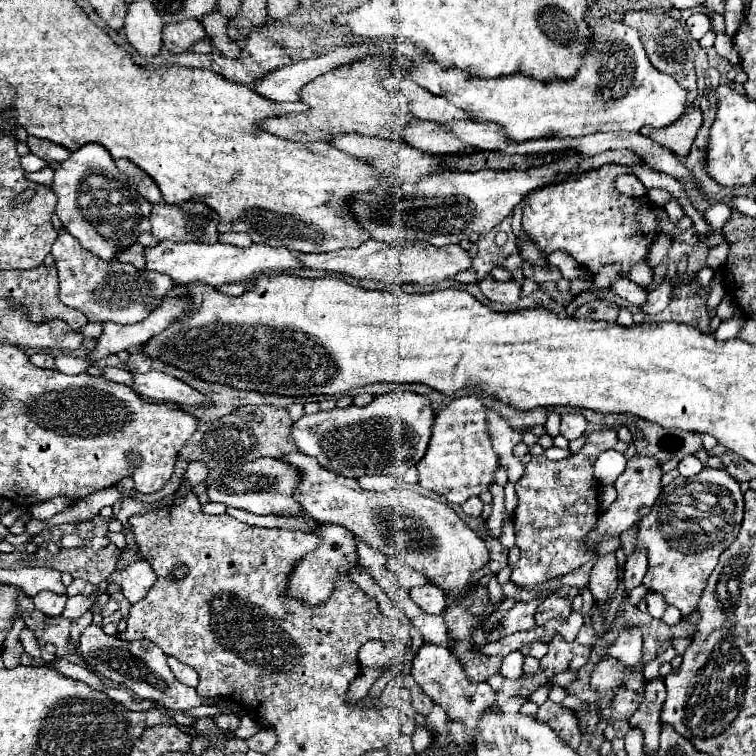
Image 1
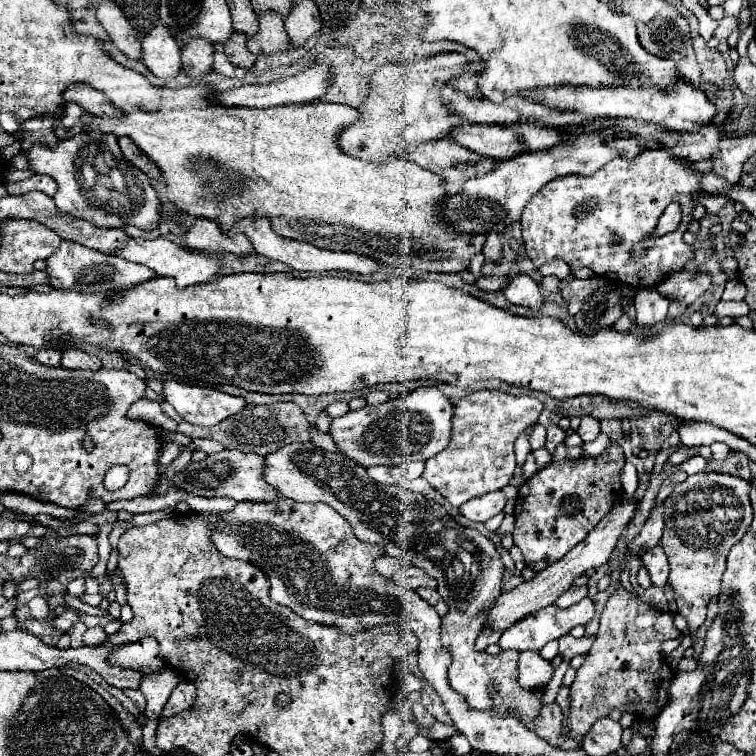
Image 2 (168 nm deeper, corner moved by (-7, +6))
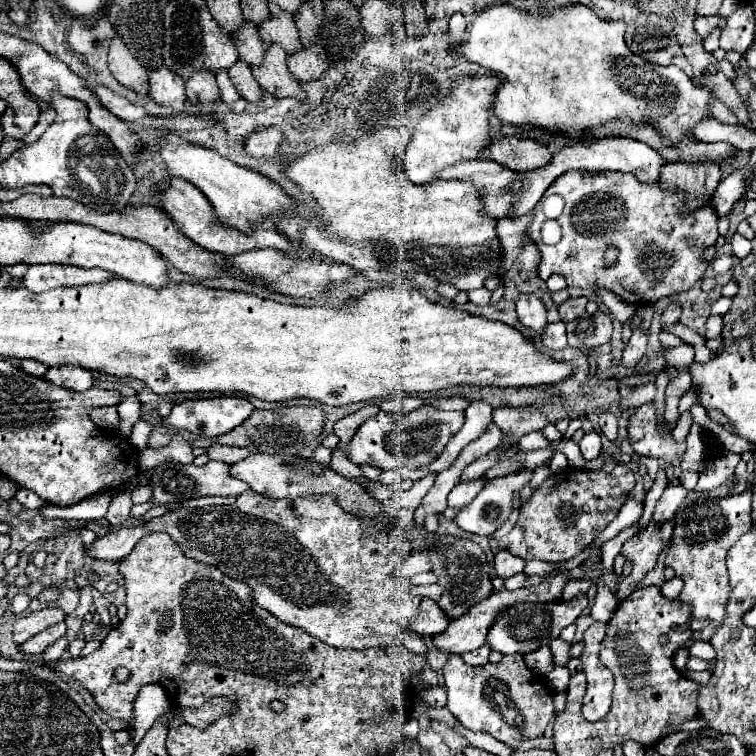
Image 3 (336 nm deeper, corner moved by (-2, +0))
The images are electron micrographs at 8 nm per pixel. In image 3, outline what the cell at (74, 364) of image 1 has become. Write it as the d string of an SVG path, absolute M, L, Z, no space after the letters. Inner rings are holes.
M61 366L61 368L49 368L45 378L57 386L83 392L93 386L93 374L91 370L83 370L77 366Z

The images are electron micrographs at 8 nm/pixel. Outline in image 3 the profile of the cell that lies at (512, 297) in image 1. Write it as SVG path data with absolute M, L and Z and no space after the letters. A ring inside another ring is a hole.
M521 294L517 298L517 316L523 326L533 328L533 330L543 330L547 324L545 316L545 306L535 294Z

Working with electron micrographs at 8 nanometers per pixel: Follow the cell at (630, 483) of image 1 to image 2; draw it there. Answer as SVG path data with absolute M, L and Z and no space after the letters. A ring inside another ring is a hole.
M624 496L624 500L620 500L620 504L614 504L612 512L610 512L604 520L600 520L600 524L598 524L576 548L572 548L562 560L558 560L556 564L550 564L550 566L544 568L542 572L536 572L536 576L534 576L532 580L522 582L522 584L516 586L514 590L500 594L500 596L492 602L492 606L488 608L484 628L502 632L504 628L512 626L516 620L528 616L528 612L536 612L536 610L540 610L540 608L544 608L544 606L548 606L548 604L554 604L554 600L558 600L558 596L560 596L562 592L566 592L566 590L574 584L574 580L576 580L578 576L582 576L586 570L604 566L604 564L608 562L608 558L610 558L616 542L618 542L620 532L628 526L630 518L634 516L634 510L636 510L636 500L634 500L632 496Z

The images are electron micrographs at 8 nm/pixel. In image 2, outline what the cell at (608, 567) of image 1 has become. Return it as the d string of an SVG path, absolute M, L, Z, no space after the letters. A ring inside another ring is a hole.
M622 586L616 588L602 612L596 640L570 686L570 714L566 718L568 738L582 744L592 724L610 710L632 712L638 720L654 720L660 714L668 702L668 690L674 678L674 670L662 656L660 646L664 640L680 636L672 620L672 612L662 612L650 602L636 600L632 592ZM628 690L636 692L636 700L628 700Z

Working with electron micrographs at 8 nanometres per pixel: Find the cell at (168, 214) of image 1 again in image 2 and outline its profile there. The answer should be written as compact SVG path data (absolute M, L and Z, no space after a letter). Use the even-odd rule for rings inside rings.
M198 218L194 226L184 234L184 240L194 250L204 252L230 252L236 256L256 256L256 250L252 248L252 242L238 240L238 238L226 238L220 232L220 226L216 220Z

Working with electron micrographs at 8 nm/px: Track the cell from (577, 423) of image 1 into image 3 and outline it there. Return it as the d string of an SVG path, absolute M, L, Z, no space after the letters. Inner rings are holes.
M595 430L585 432L585 436L579 442L579 448L581 448L581 454L583 454L585 460L597 458L599 450L601 450L601 438L599 438L599 434Z

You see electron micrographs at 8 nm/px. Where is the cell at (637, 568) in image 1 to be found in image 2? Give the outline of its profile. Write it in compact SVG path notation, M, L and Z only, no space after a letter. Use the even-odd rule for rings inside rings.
M658 504L652 508L652 512L650 512L646 524L642 526L640 534L628 544L630 554L638 554L636 548L640 548L640 544L646 544L644 548L648 548L648 550L654 548L662 538L662 530L664 530L664 504Z

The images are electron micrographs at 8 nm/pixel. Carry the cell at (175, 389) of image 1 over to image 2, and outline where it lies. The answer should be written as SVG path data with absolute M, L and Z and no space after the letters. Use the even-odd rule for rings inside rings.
M176 380L164 382L164 398L174 406L184 422L198 426L220 424L246 406L246 400L240 396L230 396L216 388L188 386Z

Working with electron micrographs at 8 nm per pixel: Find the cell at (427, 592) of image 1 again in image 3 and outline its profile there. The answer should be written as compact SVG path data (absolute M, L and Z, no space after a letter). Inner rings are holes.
M423 598L421 606L419 606L419 616L411 624L411 628L421 636L435 636L435 634L443 632L447 628L447 624L449 624L449 618L437 606L437 602L431 598Z

